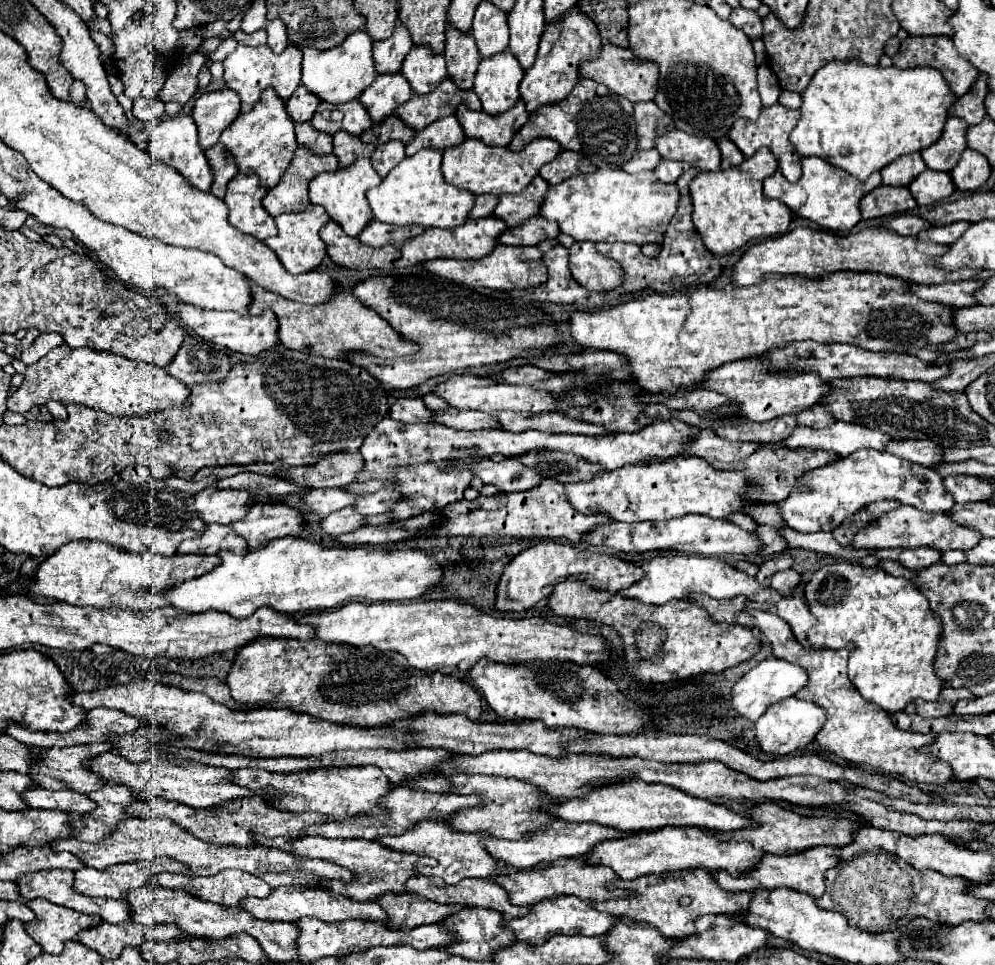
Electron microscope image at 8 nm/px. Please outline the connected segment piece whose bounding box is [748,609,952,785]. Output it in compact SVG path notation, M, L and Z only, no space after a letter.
M750 611L750 629L758 629L760 633L766 633L766 641L772 647L772 655L776 659L784 659L788 663L800 665L808 673L808 685L796 693L798 699L806 699L816 703L826 711L826 723L816 733L816 741L826 747L828 751L836 753L838 757L856 763L856 765L870 765L872 769L878 769L888 775L902 775L908 781L918 783L934 783L944 785L952 781L950 767L946 763L938 763L932 755L920 755L918 747L932 743L934 735L920 735L910 733L894 727L890 723L890 715L882 711L878 705L862 699L862 695L852 687L848 673L846 673L846 661L850 647L844 649L806 649L802 647L794 633L790 631L788 623L780 619L778 615L764 613L764 611Z

